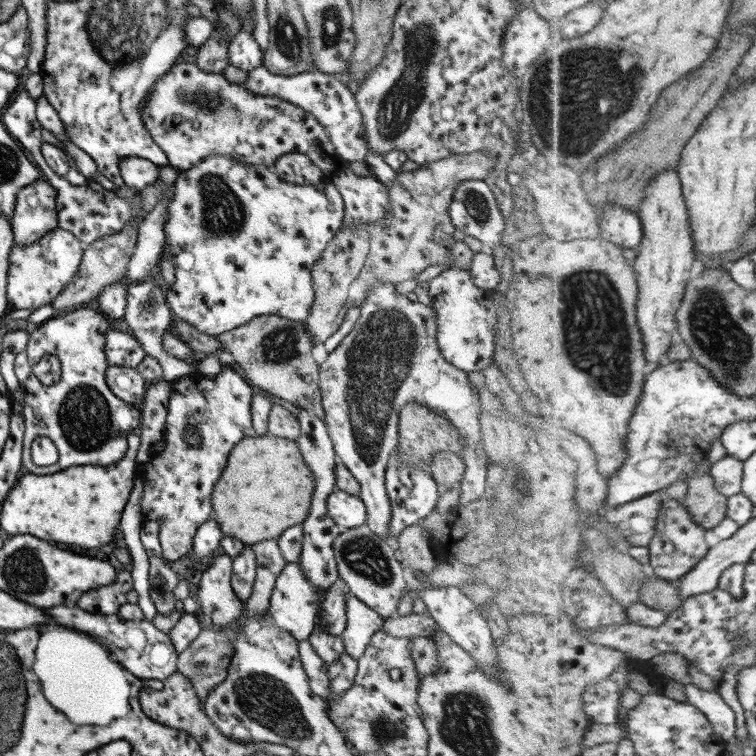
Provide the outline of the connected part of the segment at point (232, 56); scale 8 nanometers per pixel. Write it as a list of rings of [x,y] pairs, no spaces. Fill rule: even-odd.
[[[240,30],[226,46],[228,64],[249,72],[261,65],[262,53],[253,40],[251,32]]]

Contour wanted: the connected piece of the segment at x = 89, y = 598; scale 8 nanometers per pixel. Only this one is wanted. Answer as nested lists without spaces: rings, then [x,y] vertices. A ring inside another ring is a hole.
[[[114,561],[111,566],[114,568],[114,580],[81,593],[77,607],[91,614],[112,615],[117,613],[121,604],[125,604],[125,594],[132,590],[129,568],[118,566]]]

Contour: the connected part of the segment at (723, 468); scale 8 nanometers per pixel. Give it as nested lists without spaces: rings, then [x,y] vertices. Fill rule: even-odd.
[[[725,454],[712,465],[709,471],[715,478],[715,486],[722,496],[729,498],[742,493],[744,461]]]

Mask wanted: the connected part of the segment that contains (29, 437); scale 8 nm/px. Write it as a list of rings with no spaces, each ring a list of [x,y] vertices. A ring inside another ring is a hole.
[[[80,307],[64,316],[53,317],[43,321],[38,326],[32,326],[28,330],[27,344],[25,347],[26,356],[30,366],[37,364],[44,354],[54,354],[60,364],[60,379],[57,382],[46,386],[42,384],[32,373],[20,384],[23,391],[23,436],[21,464],[27,472],[33,474],[51,474],[68,466],[92,465],[116,463],[125,455],[127,449],[126,436],[131,432],[136,432],[140,426],[140,411],[137,405],[127,404],[119,400],[109,390],[105,382],[105,369],[109,366],[107,358],[103,354],[103,343],[105,343],[105,333],[109,330],[101,313]],[[35,436],[45,436],[55,445],[58,457],[49,466],[37,466],[30,459],[30,444]]]

